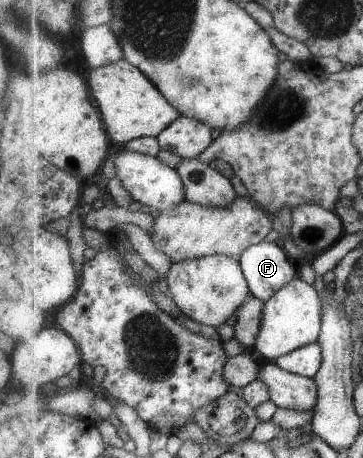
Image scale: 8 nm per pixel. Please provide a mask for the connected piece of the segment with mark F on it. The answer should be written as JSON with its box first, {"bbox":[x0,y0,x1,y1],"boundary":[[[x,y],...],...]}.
{"bbox":[240,241,298,302],"boundary":[[[281,241],[253,245],[240,259],[251,294],[264,302],[298,276],[297,267],[285,254]]]}

